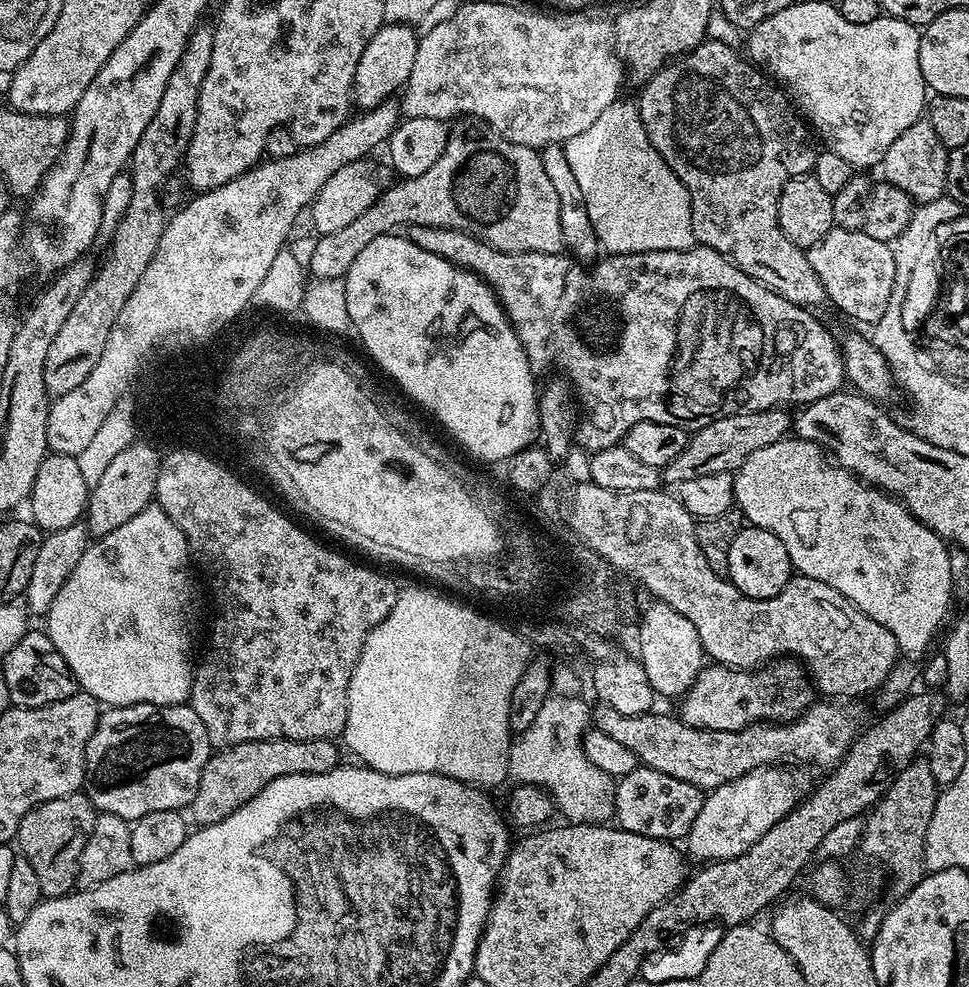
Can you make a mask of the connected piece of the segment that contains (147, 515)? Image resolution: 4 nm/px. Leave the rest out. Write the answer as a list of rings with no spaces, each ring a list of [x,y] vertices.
[[[149,506],[142,510],[142,514],[134,514],[130,522],[118,526],[110,534],[99,537],[89,543],[88,549],[82,554],[82,562],[74,566],[74,574],[66,578],[62,590],[58,590],[58,598],[46,613],[46,631],[58,646],[58,654],[66,658],[66,666],[70,666],[76,675],[76,683],[83,691],[104,706],[123,706],[125,704],[182,704],[192,695],[192,678],[194,675],[194,659],[192,660],[192,640],[188,635],[192,632],[192,568],[188,539],[182,534],[177,524],[164,513],[159,506]]]

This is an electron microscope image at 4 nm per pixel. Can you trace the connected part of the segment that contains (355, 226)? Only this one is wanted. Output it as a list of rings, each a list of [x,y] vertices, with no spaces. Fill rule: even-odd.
[[[453,123],[448,133],[446,150],[442,150],[442,158],[438,158],[438,162],[434,162],[434,166],[426,170],[426,174],[409,176],[400,182],[401,184],[396,184],[393,188],[385,187],[370,206],[370,210],[358,214],[354,222],[342,226],[342,230],[334,230],[334,234],[326,234],[317,239],[317,244],[312,248],[312,257],[307,257],[306,260],[315,279],[343,278],[354,263],[354,258],[358,258],[359,252],[366,246],[366,242],[374,242],[374,238],[391,233],[395,224],[457,228],[463,232],[471,232],[473,236],[480,237],[503,252],[541,252],[559,256],[565,251],[558,194],[550,183],[550,178],[546,178],[546,170],[542,170],[539,151],[528,148],[525,144],[510,142],[483,123]]]

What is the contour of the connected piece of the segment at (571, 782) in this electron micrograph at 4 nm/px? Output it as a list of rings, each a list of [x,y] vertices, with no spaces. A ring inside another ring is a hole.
[[[554,694],[544,700],[534,722],[509,745],[508,773],[517,783],[532,784],[548,792],[567,823],[605,823],[614,812],[615,781],[586,757],[583,739],[590,722],[590,708],[580,699]]]

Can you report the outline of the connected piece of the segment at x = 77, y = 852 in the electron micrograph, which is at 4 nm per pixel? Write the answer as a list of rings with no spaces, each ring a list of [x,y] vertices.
[[[83,791],[66,794],[66,798],[54,798],[50,802],[42,802],[22,822],[16,831],[15,843],[19,855],[34,866],[38,873],[38,883],[42,886],[42,897],[67,896],[76,888],[78,878],[78,862],[82,858],[82,849],[86,846],[86,838],[90,838],[90,830],[94,830],[94,822],[98,813],[90,798]]]

